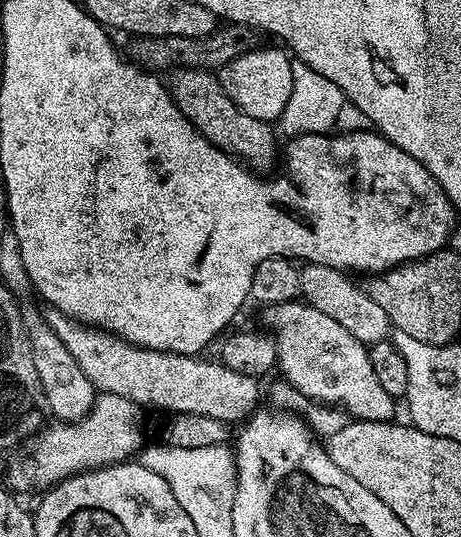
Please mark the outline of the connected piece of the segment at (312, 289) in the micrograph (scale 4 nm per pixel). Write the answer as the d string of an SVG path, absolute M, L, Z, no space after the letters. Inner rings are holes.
M316 262L304 265L299 271L302 301L317 308L317 312L325 312L325 316L337 320L341 328L349 331L349 336L357 336L357 340L364 344L384 341L392 329L389 316L385 316L385 311L373 301L373 296L369 296L366 289L360 283L358 286L351 278L354 277L348 276L344 271L334 270Z

